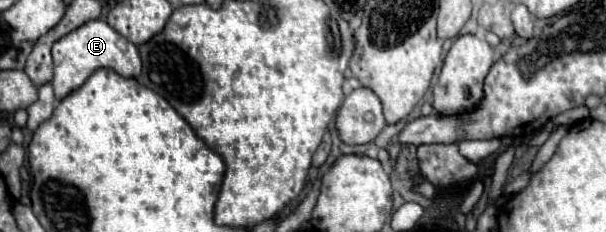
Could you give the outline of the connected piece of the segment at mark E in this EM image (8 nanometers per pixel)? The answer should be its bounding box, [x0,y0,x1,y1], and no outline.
[51,19,141,99]

